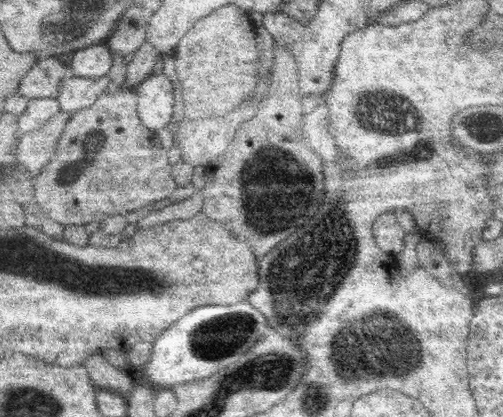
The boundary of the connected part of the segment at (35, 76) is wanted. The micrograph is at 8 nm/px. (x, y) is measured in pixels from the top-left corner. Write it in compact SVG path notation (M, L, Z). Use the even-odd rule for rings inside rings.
M52 55L39 57L37 61L38 63L35 63L28 71L28 75L22 79L18 93L28 99L46 98L52 97L52 95L56 97L60 81L70 77L72 69L67 68Z

